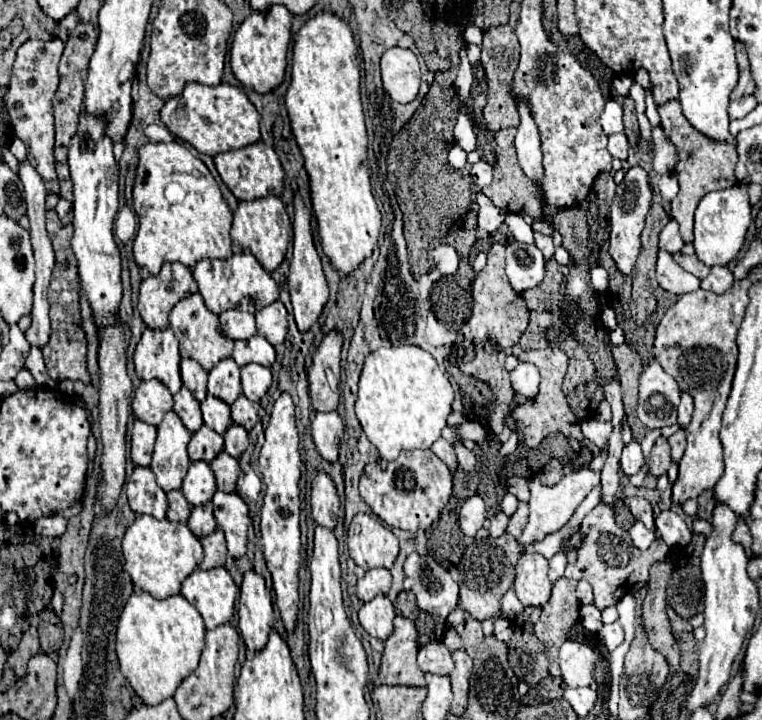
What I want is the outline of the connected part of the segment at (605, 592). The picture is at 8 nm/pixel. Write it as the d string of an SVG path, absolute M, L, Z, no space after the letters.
M603 502L599 506L595 506L583 518L581 534L583 534L583 540L577 548L577 560L573 564L567 564L565 578L587 580L593 586L595 606L599 610L605 610L607 606L615 606L617 600L621 600L625 594L629 594L637 582L649 578L649 568L655 562L663 562L669 554L669 548L665 546L665 542L661 538L657 538L651 544L651 548L639 550L633 544L629 532L617 526L617 522L613 518L613 510L607 508Z

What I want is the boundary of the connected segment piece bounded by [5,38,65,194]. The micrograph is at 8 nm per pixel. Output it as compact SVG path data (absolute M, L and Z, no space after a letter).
M59 38L49 42L27 40L17 50L17 60L13 66L13 76L9 84L9 92L5 96L7 112L11 116L11 126L17 138L21 138L27 146L27 158L33 162L35 170L41 174L47 186L47 194L59 194L55 160L53 160L53 144L55 144L55 120L53 120L53 96L59 86L57 64L63 54L65 44Z

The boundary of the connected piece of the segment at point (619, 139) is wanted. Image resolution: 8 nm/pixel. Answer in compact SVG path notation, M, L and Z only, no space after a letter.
M623 132L609 136L609 152L611 152L611 156L625 162L627 160L627 150L629 150L629 142L627 142L627 136Z

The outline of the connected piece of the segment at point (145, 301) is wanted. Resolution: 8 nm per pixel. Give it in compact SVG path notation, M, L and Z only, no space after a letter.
M171 262L159 274L147 276L141 282L137 308L149 328L165 328L171 308L189 294L197 292L197 282L191 270L181 262Z

